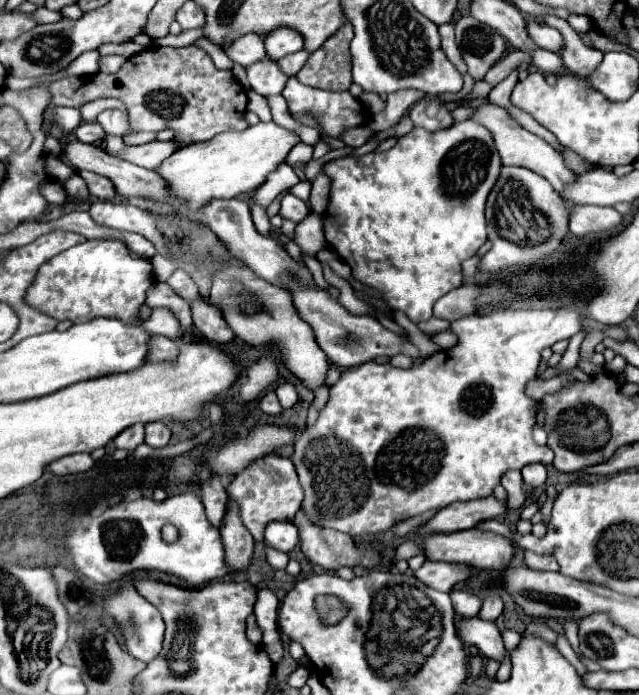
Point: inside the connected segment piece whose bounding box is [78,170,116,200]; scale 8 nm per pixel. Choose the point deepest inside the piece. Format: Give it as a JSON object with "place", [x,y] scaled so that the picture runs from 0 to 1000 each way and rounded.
{"place":[155,268]}

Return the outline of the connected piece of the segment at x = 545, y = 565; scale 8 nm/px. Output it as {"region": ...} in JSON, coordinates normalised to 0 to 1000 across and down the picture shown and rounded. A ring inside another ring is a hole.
{"region":[[[823,794],[820,809],[833,820],[861,820],[861,823],[873,820],[873,809],[864,800],[845,800],[845,797],[836,797],[836,794]]]}

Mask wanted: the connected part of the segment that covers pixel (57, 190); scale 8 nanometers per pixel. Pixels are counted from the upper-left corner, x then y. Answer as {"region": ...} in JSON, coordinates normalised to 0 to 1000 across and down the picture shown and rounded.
{"region":[[[75,262],[75,265],[69,265],[66,268],[66,279],[81,294],[100,294],[103,285],[106,285],[103,273],[100,273],[100,268],[94,262]]]}

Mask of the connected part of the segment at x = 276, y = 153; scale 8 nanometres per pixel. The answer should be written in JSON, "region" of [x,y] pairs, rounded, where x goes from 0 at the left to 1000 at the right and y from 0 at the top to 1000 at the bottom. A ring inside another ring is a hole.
{"region":[[[404,176],[401,181],[388,181],[376,190],[347,190],[344,196],[335,196],[332,201],[297,207],[291,213],[282,213],[266,227],[254,233],[247,242],[247,250],[254,250],[266,262],[266,273],[291,288],[297,299],[313,299],[316,294],[326,294],[335,285],[366,285],[379,276],[388,276],[401,268],[407,268],[423,247],[429,247],[438,236],[448,233],[454,216],[469,204],[469,196],[460,187],[441,184],[432,176]]]}

